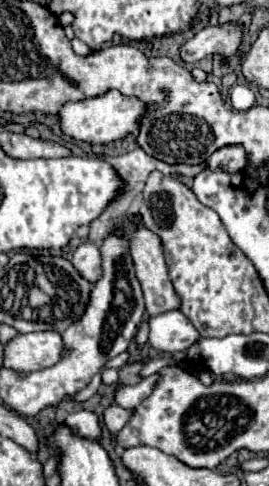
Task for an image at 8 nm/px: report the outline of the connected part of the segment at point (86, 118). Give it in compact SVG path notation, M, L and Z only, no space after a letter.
M108 91L108 95L82 99L76 103L64 103L58 111L58 125L64 135L76 141L86 141L92 145L106 145L126 137L138 127L138 119L144 111L144 105L136 97L120 95L118 91Z

